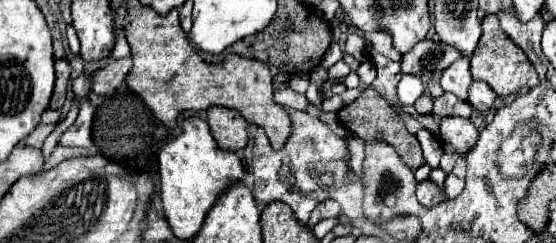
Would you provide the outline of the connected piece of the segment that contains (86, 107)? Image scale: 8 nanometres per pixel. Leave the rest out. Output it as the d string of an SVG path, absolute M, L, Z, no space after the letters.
M85 100L81 104L79 116L75 120L73 126L69 126L59 144L63 146L81 146L81 148L91 148L93 146L93 136L91 136L91 124L93 124L93 116L95 116L95 104L91 100Z

